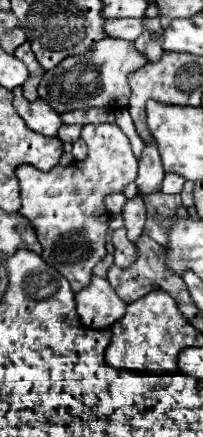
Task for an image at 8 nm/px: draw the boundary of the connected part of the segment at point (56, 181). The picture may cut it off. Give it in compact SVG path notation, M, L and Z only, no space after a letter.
M86 124L82 128L82 138L88 144L88 156L82 162L54 166L54 174L36 174L40 170L30 164L16 168L22 198L20 212L36 230L44 262L70 282L74 294L90 284L94 266L106 256L110 216L104 208L104 198L114 192L124 192L124 188L136 180L138 168L138 160L130 150L130 140L118 124Z

